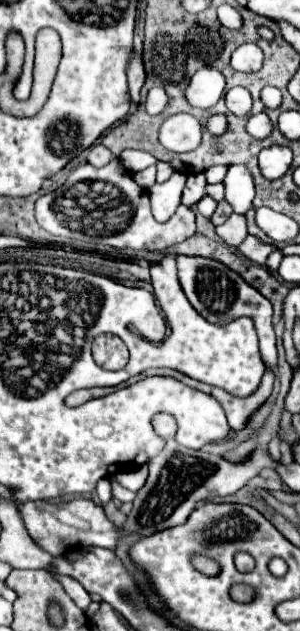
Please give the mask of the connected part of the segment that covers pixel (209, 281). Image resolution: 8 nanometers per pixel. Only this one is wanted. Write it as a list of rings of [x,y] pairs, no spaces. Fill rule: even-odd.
[[[176,257],[178,261],[178,277],[180,285],[190,301],[190,305],[210,323],[214,325],[226,325],[238,317],[250,317],[256,323],[256,331],[260,337],[260,351],[262,351],[262,361],[266,369],[276,369],[278,365],[278,355],[276,355],[276,337],[272,329],[272,305],[262,297],[254,287],[246,285],[238,273],[232,269],[222,267],[214,259],[204,259],[204,257]]]

